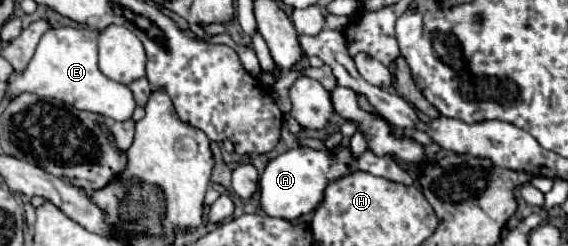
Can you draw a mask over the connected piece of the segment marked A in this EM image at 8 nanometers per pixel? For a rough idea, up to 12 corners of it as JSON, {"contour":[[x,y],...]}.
{"contour":[[298,146],[270,160],[262,210],[294,222],[330,182],[356,170],[412,186],[408,170],[370,148]]}

